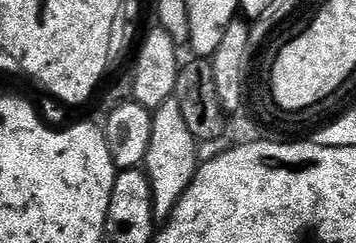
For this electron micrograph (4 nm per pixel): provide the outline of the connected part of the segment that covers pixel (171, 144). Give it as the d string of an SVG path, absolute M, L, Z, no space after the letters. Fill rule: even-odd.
M176 97L163 101L163 105L159 105L153 112L151 145L147 149L147 157L143 164L153 194L154 220L168 219L175 205L179 205L179 197L187 193L199 166L197 147L199 148L199 141L191 133L191 129L187 129L187 121L179 110L179 101Z

